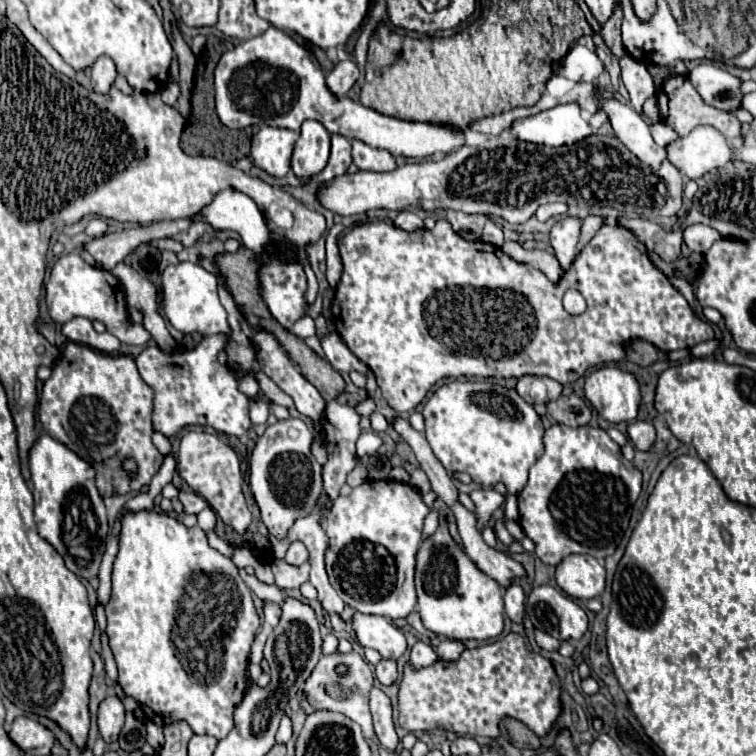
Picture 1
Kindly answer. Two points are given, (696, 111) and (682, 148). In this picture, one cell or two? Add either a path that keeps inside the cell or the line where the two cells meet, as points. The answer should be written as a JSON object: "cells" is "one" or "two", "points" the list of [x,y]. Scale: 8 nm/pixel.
{"cells":"two","points":[[679,137],[688,136],[698,126],[713,126],[731,142]]}

